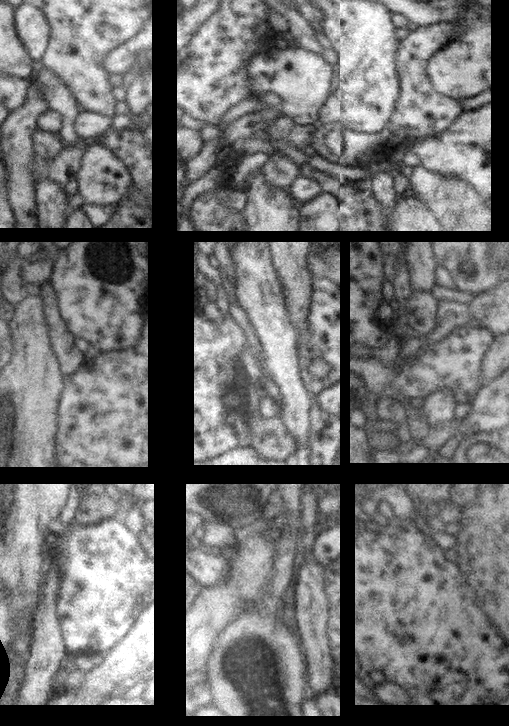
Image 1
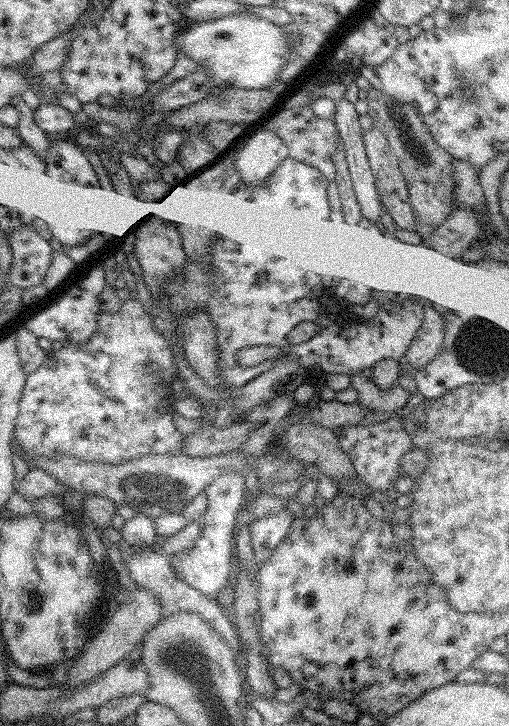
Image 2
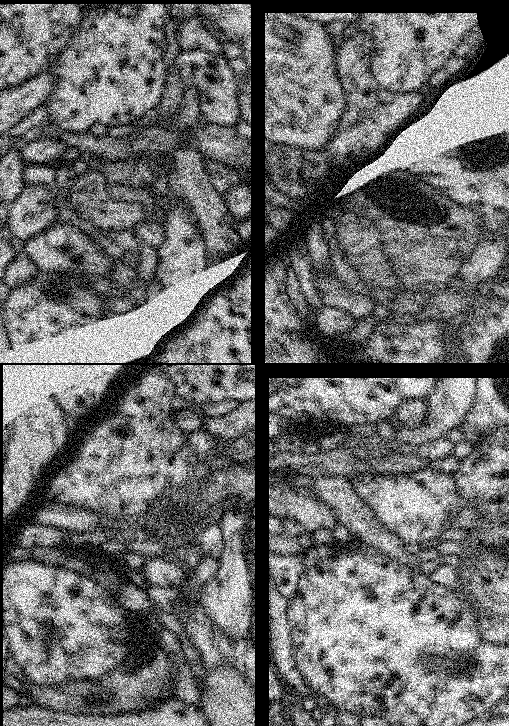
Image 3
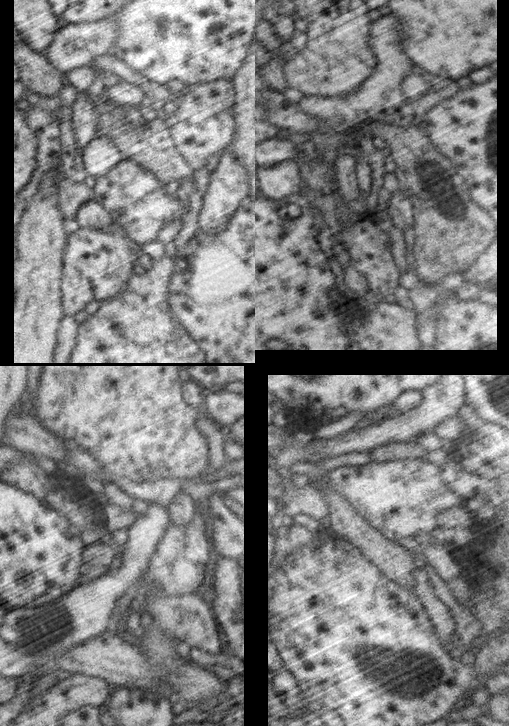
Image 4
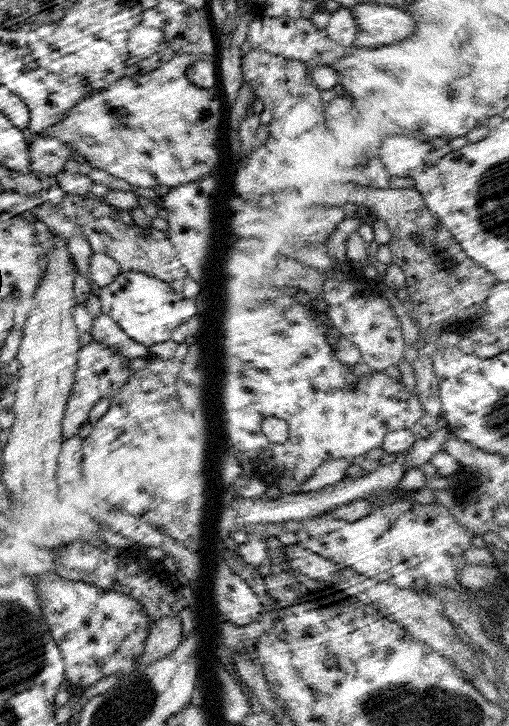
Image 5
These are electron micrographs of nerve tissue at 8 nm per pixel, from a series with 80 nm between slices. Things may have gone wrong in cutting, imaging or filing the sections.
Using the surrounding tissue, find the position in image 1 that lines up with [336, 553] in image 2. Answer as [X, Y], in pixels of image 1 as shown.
[395, 563]

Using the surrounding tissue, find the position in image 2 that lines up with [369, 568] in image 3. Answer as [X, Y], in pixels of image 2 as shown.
[348, 531]

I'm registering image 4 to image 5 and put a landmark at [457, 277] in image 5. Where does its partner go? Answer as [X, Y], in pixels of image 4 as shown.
[463, 219]

